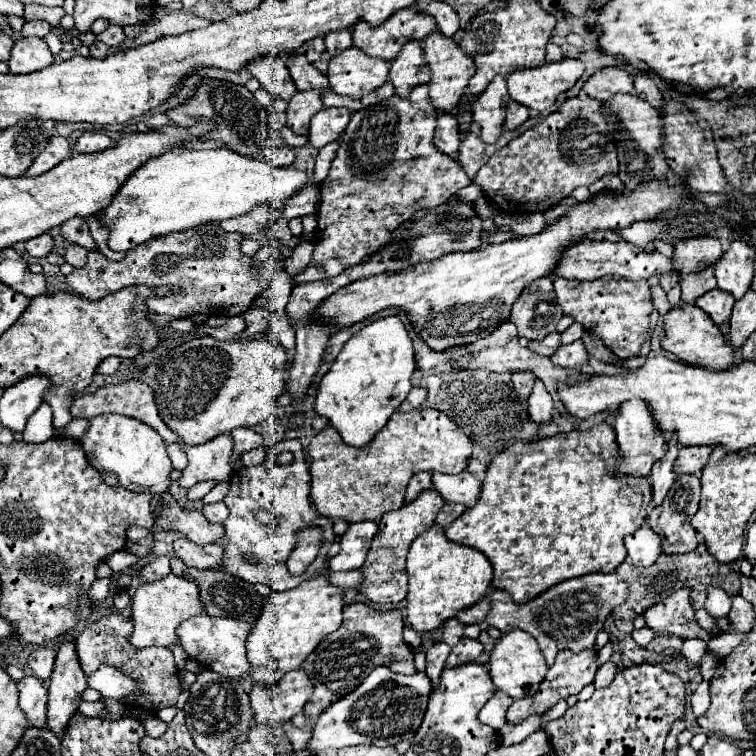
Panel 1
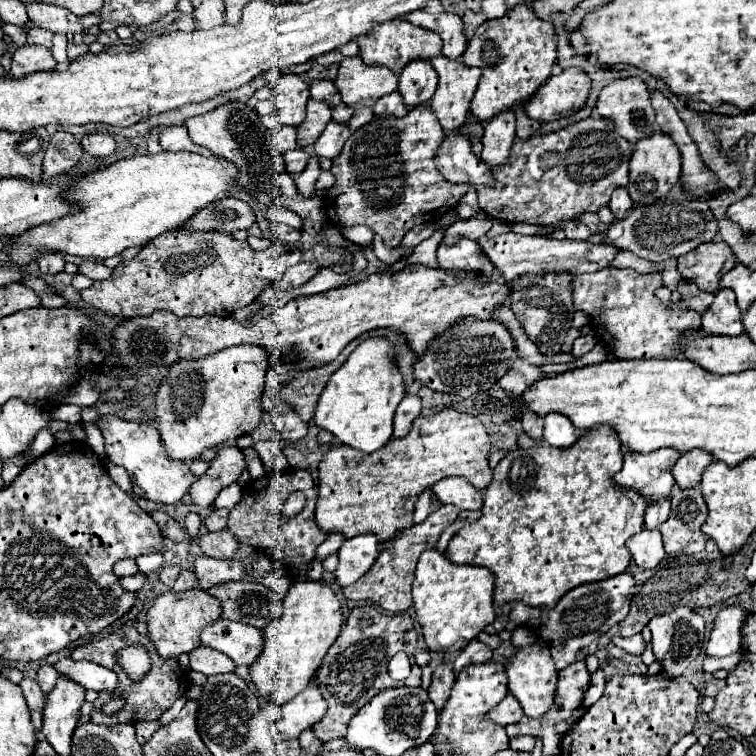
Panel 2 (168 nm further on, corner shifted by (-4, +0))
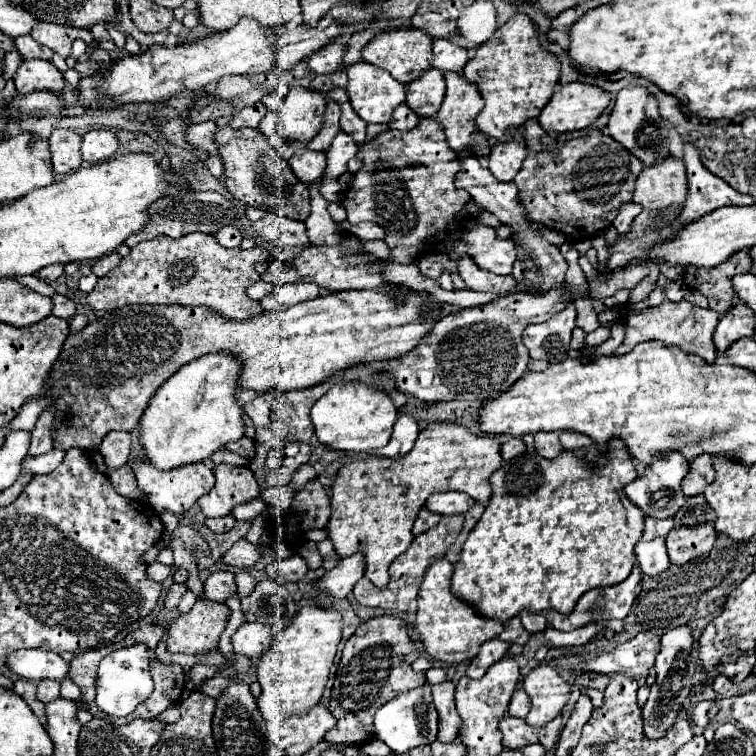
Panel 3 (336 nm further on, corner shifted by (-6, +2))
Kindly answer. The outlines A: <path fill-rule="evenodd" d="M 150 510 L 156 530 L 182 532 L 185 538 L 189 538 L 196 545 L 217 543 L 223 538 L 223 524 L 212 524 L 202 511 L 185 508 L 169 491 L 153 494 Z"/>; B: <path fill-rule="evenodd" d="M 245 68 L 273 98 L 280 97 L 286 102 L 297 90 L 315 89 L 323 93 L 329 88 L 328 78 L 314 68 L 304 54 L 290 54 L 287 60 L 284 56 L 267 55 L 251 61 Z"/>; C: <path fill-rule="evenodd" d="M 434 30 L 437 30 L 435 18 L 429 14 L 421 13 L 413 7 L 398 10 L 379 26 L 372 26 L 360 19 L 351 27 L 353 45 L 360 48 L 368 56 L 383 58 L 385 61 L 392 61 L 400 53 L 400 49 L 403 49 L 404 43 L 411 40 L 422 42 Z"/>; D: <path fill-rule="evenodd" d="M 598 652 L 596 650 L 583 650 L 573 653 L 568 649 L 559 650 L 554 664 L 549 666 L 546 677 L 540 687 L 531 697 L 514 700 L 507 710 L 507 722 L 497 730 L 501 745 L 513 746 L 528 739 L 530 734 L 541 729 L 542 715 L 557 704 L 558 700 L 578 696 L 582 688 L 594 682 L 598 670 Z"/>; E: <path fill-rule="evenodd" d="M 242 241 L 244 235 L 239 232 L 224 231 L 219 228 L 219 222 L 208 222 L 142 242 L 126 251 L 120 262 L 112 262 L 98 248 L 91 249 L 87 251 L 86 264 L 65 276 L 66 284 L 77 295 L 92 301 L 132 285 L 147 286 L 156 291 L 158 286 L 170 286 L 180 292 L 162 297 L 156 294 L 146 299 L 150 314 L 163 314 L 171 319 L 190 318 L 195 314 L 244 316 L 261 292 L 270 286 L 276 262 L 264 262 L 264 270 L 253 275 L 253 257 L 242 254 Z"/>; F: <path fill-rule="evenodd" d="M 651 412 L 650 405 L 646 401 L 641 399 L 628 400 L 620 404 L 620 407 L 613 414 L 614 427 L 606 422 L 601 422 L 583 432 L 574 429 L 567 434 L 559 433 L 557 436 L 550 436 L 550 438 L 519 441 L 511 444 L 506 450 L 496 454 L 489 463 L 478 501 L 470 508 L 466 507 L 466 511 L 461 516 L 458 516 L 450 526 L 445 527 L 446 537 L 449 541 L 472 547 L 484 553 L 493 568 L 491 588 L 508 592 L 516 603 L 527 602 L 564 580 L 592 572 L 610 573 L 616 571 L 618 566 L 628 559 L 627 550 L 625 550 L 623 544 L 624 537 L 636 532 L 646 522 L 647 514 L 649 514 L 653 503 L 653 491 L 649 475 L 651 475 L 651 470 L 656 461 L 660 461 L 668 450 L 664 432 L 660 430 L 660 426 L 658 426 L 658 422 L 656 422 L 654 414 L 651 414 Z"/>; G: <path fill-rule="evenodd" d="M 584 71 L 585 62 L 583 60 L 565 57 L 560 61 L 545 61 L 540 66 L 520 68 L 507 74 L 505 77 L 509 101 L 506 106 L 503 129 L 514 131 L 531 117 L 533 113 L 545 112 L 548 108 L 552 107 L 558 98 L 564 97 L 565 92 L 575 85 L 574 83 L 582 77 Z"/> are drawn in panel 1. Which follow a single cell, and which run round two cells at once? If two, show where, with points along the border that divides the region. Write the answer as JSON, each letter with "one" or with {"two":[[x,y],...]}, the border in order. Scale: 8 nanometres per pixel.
{"A":"one","B":{"two":[[287,59],[286,65],[297,89]]},"C":"one","D":{"two":[[541,715],[536,712],[517,722],[507,722]]},"E":"one","F":{"two":[[613,427],[620,460],[612,468],[616,472],[648,477]]},"G":{"two":[[509,99],[511,98],[522,103],[533,112]]}}

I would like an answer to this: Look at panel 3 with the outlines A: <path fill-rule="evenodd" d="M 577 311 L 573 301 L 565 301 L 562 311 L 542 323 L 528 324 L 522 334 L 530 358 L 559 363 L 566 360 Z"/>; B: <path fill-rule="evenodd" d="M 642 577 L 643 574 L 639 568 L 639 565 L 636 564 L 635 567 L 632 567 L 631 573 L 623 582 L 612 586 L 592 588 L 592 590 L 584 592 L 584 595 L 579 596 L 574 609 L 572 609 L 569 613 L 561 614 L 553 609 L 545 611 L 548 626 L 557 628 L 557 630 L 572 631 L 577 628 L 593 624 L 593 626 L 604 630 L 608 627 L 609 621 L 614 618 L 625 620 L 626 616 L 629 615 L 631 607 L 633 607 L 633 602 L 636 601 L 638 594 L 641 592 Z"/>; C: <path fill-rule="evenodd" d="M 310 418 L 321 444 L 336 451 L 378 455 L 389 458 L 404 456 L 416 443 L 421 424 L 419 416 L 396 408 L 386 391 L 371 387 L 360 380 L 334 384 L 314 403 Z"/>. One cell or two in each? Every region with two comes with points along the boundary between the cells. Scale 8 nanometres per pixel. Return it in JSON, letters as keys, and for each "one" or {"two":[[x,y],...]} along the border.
{"A":"one","B":"one","C":{"two":[[400,410],[393,423],[391,436],[387,444],[381,447],[375,454]]}}

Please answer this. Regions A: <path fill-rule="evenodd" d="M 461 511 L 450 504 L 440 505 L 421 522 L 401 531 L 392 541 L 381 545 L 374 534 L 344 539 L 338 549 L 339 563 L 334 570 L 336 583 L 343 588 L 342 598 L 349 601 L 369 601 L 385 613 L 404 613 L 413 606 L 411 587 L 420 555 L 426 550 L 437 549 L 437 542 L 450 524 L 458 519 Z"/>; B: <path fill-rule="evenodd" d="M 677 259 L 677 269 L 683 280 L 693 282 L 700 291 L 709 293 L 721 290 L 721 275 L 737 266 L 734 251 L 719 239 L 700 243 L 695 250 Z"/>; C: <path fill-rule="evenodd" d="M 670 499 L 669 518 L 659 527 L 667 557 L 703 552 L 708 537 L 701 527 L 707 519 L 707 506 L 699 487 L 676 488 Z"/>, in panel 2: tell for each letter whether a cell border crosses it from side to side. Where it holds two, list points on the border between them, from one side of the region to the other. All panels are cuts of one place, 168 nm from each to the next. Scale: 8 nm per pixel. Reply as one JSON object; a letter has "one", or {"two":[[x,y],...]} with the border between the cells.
{"A":{"two":[[382,545],[371,567],[343,589]]},"B":"one","C":"one"}

